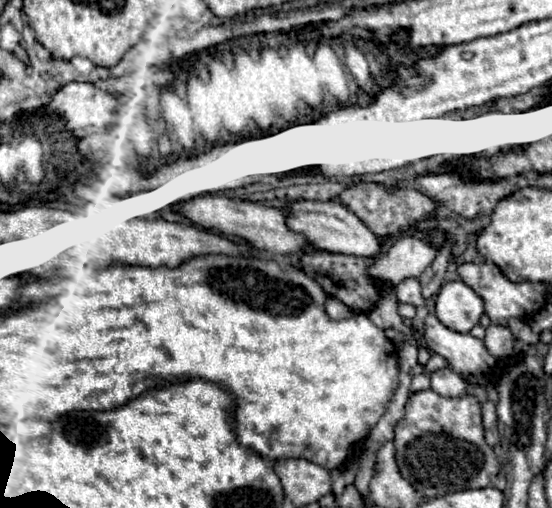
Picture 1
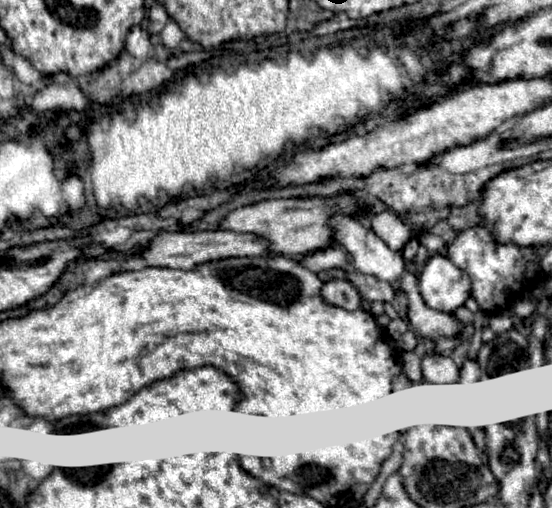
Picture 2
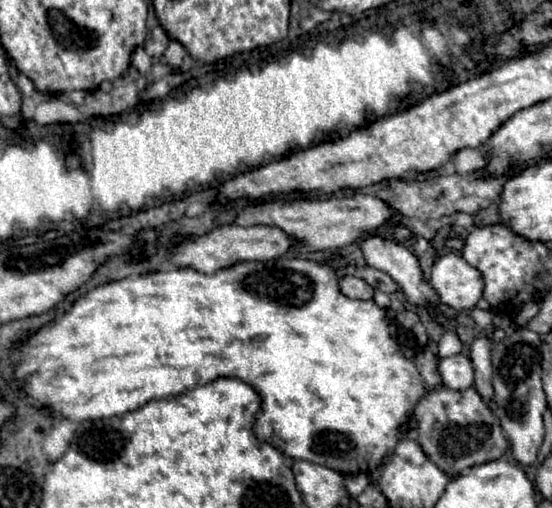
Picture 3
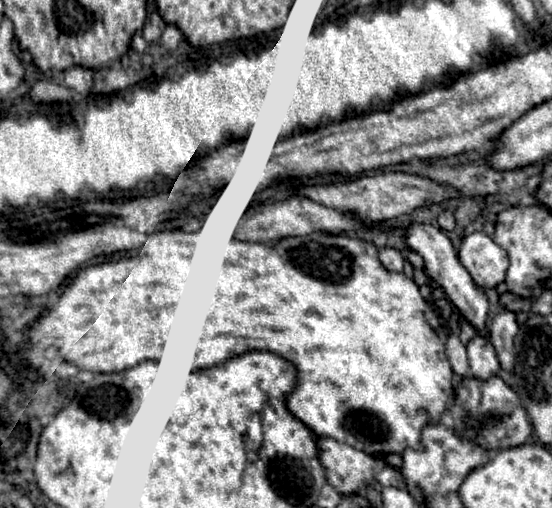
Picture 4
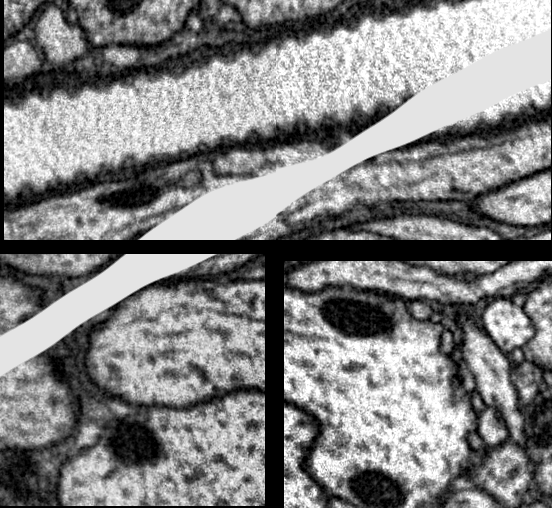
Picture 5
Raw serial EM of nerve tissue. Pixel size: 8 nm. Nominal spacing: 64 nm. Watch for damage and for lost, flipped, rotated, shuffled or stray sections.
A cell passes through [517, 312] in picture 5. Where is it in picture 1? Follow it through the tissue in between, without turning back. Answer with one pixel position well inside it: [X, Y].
[459, 307]

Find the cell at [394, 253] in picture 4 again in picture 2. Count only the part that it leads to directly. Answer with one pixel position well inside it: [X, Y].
[343, 294]

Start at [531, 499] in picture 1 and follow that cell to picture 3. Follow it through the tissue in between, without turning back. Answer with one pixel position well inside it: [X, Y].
[549, 483]

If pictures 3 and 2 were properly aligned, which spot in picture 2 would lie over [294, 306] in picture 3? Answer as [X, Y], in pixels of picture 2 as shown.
[284, 305]

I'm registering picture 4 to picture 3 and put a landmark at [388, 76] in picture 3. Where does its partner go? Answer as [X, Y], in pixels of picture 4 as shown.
[423, 53]

